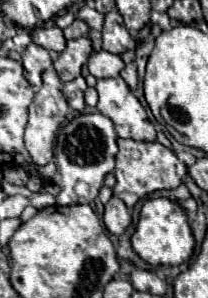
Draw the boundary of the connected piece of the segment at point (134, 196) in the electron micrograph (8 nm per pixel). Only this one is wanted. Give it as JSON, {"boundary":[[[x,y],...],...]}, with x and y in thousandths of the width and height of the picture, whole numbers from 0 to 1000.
{"boundary":[[[572,466],[572,513],[563,513],[563,560],[553,560],[553,594],[563,621],[543,628],[543,654],[572,661],[611,701],[639,701],[639,688],[688,668],[697,654],[764,641],[764,634],[841,634],[870,621],[899,560],[870,547],[841,513],[774,480],[688,480],[688,473],[639,473],[639,466]]]}

